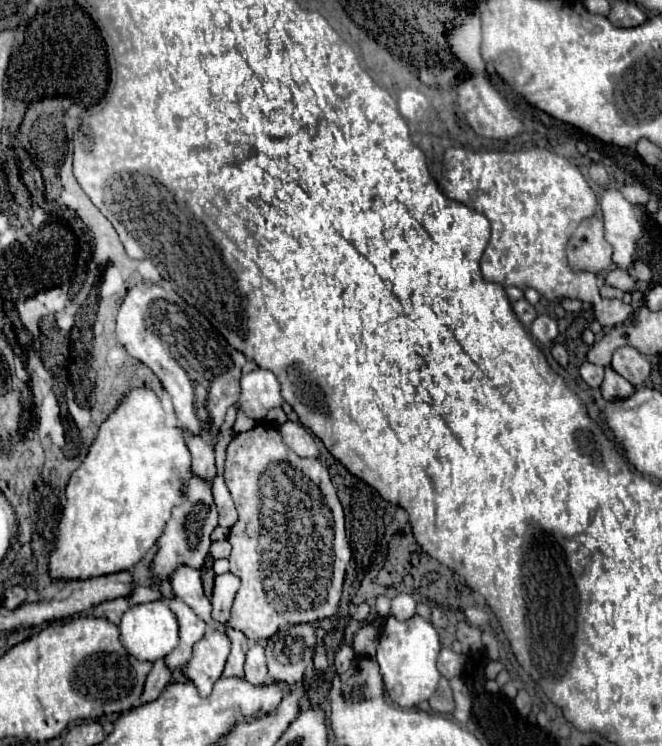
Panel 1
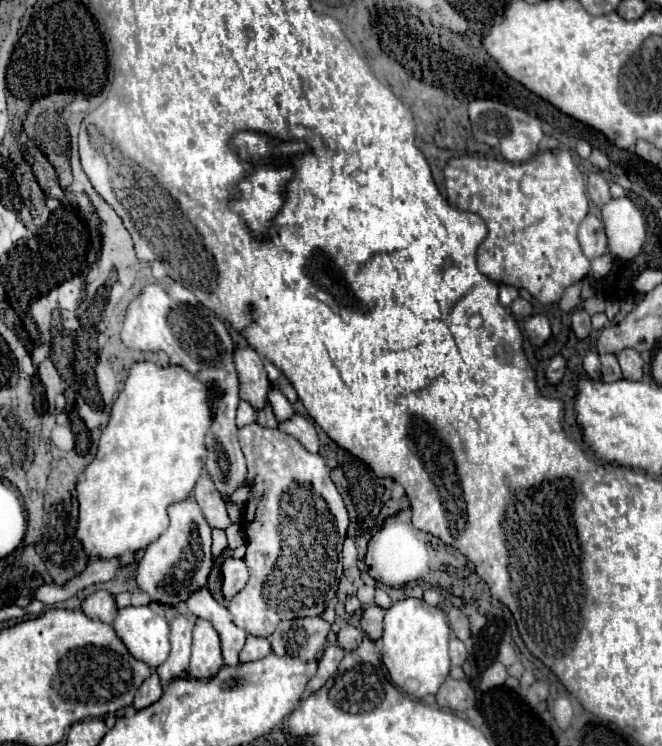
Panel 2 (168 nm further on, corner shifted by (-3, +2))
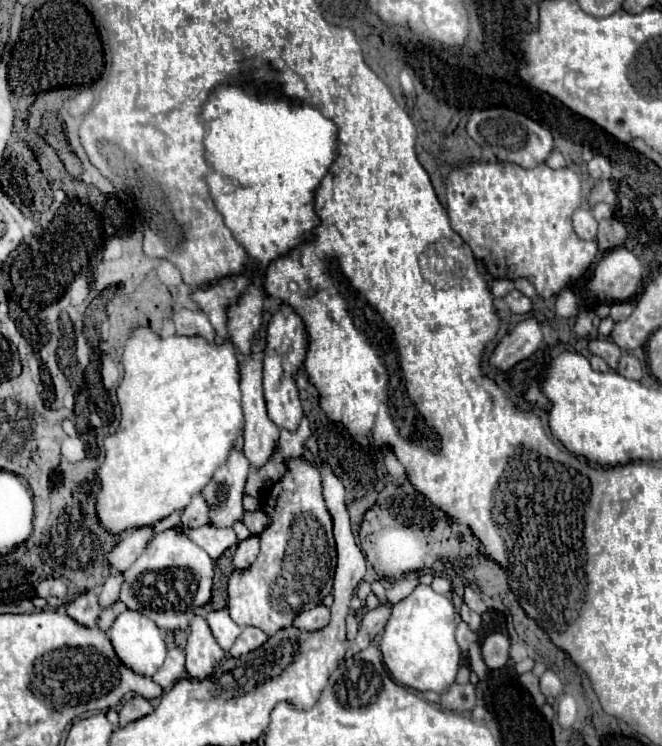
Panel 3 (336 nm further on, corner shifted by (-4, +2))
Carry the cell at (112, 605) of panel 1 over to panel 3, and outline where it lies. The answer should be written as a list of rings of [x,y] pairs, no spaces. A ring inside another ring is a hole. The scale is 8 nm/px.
[[[94,592],[80,594],[78,598],[74,598],[66,606],[66,614],[86,628],[96,628],[96,620],[98,620],[98,614],[100,614],[98,596]]]

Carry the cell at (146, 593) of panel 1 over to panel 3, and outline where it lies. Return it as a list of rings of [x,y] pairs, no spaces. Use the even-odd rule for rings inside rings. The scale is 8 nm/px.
[[[112,608],[102,610],[102,612],[100,612],[100,616],[98,616],[98,628],[100,628],[102,632],[108,632],[108,628],[110,628],[110,626],[112,626],[112,622],[114,622],[114,618],[116,618],[116,614],[114,614],[114,610],[112,610]]]

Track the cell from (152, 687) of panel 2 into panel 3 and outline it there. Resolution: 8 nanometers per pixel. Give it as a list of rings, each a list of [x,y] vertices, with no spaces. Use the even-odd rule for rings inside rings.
[[[134,696],[132,700],[128,700],[128,702],[122,704],[122,708],[118,712],[120,714],[120,724],[118,726],[124,728],[126,724],[148,716],[150,712],[152,712],[152,704],[146,698],[142,698],[142,696]]]

